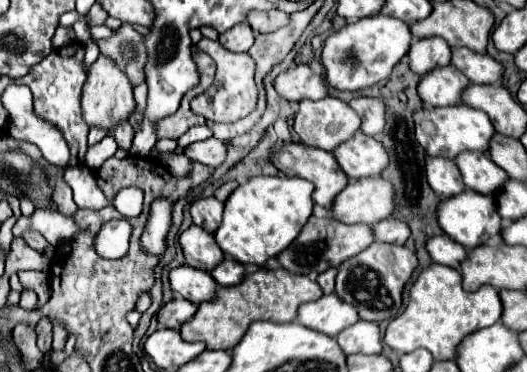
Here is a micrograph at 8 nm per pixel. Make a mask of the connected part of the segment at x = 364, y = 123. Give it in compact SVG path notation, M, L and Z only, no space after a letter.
M355 98L349 102L349 106L359 114L363 134L367 136L381 134L385 126L385 106L379 98Z

